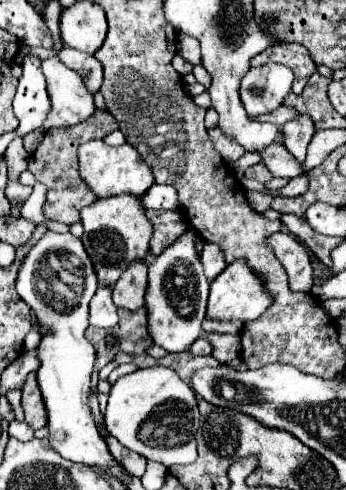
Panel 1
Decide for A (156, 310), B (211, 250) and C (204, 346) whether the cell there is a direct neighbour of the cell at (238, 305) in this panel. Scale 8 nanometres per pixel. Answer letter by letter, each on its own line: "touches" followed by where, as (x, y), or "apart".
A: touches (207, 297)
B: touches (221, 272)
C: apart

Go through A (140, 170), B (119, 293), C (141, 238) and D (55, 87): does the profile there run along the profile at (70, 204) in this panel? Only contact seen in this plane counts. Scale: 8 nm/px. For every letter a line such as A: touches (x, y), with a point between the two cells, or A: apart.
A: touches (79, 172)
B: apart
C: touches (84, 207)
D: touches (70, 125)

